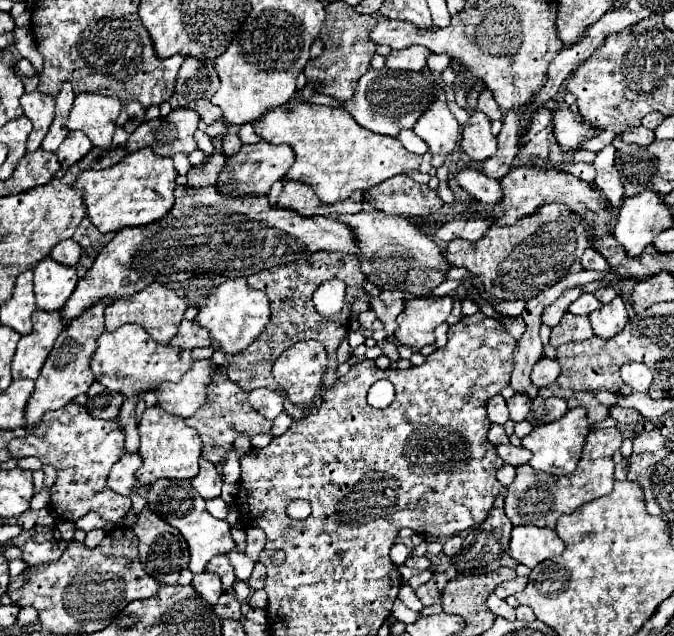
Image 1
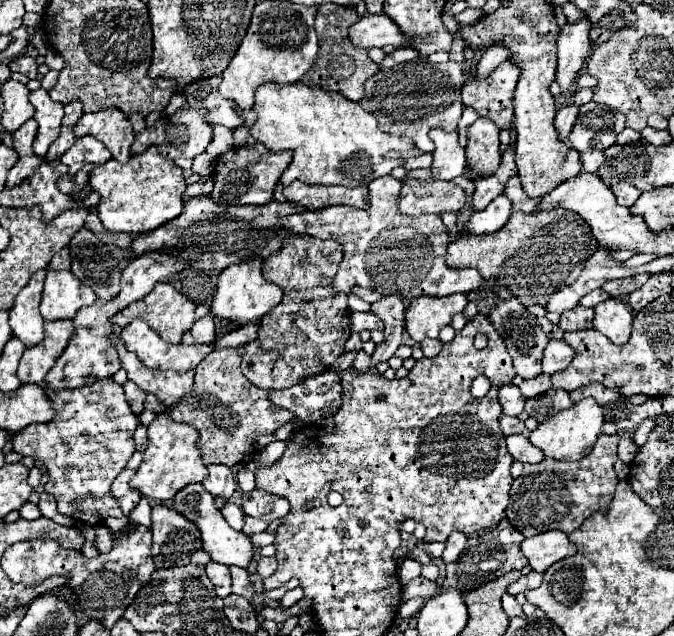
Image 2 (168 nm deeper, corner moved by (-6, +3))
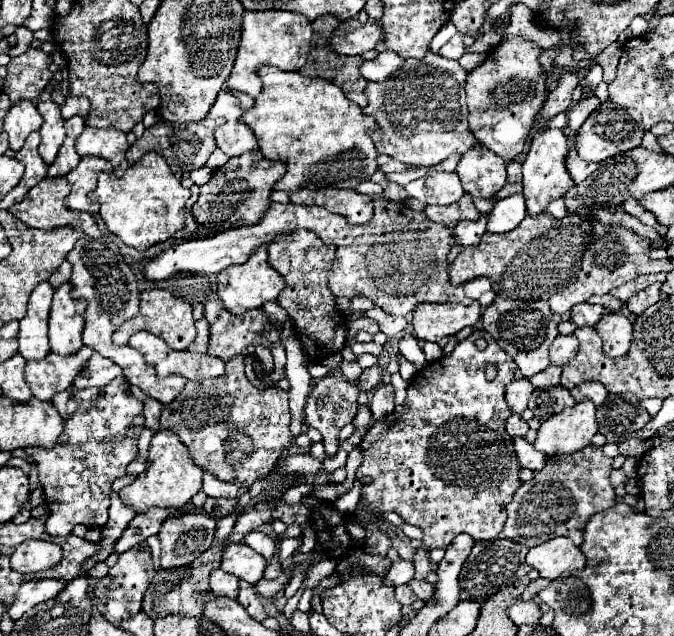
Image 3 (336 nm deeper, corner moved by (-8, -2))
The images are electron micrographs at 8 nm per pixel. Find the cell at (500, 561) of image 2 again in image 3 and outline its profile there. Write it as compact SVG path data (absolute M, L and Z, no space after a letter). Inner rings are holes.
M498 538L496 542L476 542L470 556L466 558L466 562L462 566L460 598L462 600L470 600L470 598L472 600L486 600L502 586L514 584L518 578L522 578L524 574L528 574L532 570L532 566L528 566L524 560L526 552L528 550L522 550L520 544L506 540L506 538Z

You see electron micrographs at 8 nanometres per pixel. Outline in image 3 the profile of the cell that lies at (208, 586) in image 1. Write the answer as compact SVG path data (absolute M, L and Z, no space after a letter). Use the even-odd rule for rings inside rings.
M220 568L212 570L210 574L210 590L216 596L228 596L228 598L236 598L238 596L238 578L234 574L228 574Z

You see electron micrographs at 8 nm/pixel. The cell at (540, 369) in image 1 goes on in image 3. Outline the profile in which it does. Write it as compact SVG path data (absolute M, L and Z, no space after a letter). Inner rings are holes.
M558 336L550 346L550 364L564 366L568 360L576 356L578 340L574 336Z

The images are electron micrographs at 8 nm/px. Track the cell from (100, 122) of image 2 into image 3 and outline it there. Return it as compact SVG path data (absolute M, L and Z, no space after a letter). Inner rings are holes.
M86 126L76 140L76 150L80 156L100 156L110 160L116 176L122 176L130 166L126 162L126 134L116 130L114 126L108 126L108 130Z

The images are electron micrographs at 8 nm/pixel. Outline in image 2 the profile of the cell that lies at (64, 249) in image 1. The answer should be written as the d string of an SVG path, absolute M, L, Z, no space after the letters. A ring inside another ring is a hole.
M68 247L60 249L60 251L52 257L52 261L50 261L48 267L50 267L50 269L70 269L70 253L68 253Z

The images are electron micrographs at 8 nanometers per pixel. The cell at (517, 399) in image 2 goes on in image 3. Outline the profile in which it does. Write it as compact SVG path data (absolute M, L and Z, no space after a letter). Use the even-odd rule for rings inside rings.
M528 378L514 380L506 386L506 402L514 414L522 414L528 406L530 394L534 392L534 386L528 382Z

